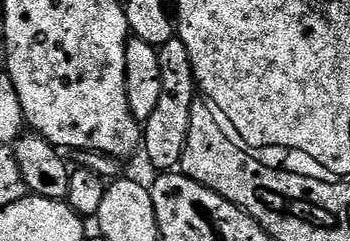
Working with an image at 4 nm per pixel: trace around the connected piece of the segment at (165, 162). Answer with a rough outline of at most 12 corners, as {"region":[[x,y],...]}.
{"region":[[179,38],[157,49],[159,103],[143,124],[158,173],[183,158],[197,83]]}

